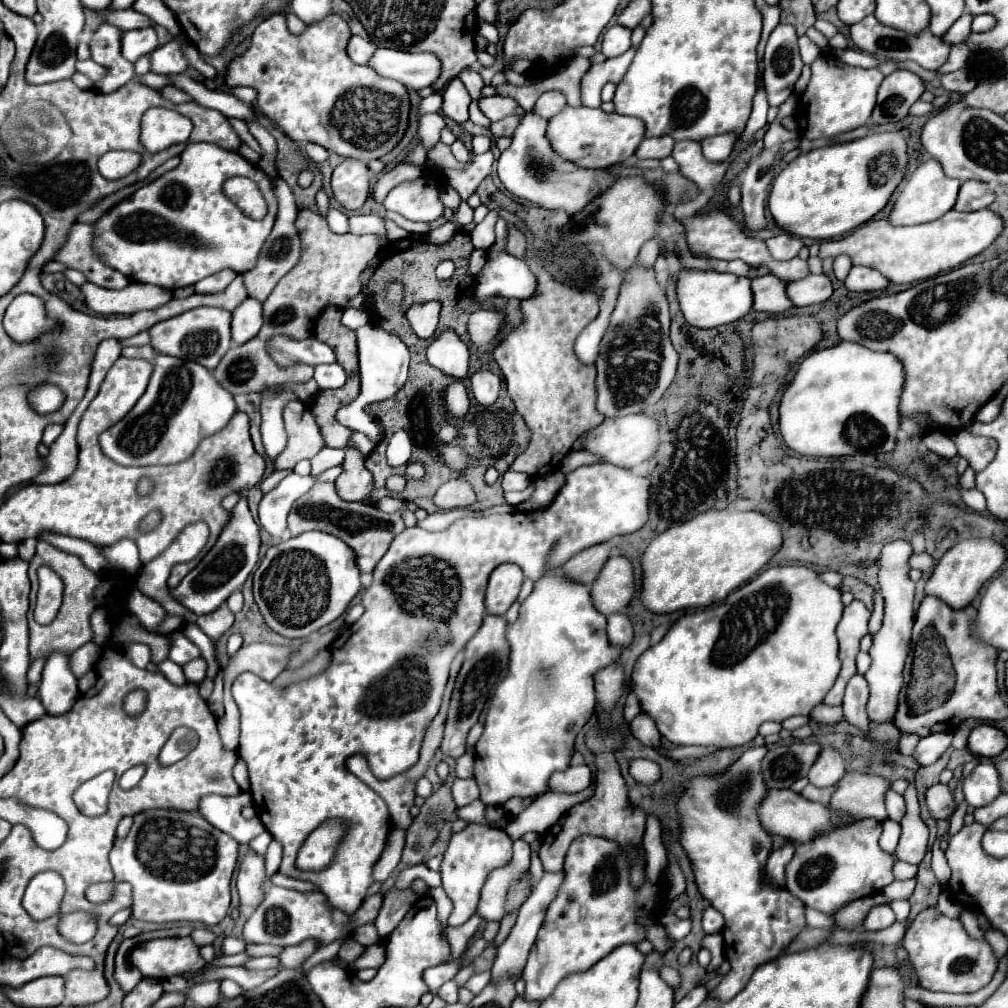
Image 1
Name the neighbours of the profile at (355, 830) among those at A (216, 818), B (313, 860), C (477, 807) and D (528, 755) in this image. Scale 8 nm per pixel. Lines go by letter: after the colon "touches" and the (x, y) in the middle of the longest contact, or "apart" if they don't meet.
A: touches (262, 821)
B: touches (334, 851)
C: apart
D: touches (546, 573)

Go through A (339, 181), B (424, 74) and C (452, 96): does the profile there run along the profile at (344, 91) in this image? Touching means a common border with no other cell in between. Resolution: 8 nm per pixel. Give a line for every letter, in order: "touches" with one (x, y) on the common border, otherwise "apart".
A: touches (356, 158)
B: touches (388, 77)
C: apart

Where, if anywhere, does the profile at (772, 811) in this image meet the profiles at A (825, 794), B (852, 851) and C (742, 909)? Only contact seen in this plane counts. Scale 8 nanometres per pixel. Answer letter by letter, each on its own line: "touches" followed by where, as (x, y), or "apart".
A: touches (812, 801)
B: touches (814, 837)
C: touches (759, 818)

